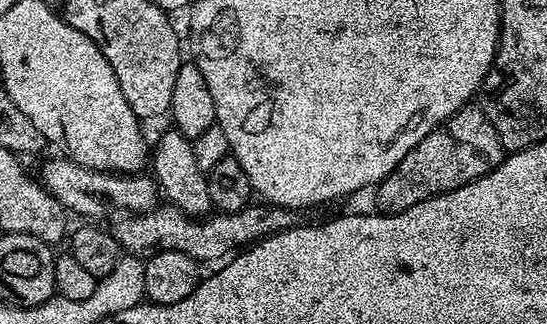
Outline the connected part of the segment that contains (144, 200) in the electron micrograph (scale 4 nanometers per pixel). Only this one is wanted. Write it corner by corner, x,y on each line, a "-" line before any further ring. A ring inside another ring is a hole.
67,157
52,159
44,167
42,182
48,192
64,206
65,212
76,215
89,215
89,220
100,221
111,211
116,213
139,213
150,211
158,203
158,184
155,178
144,173
118,175
111,171
95,171
83,167
-
157,195
157,199
156,199

